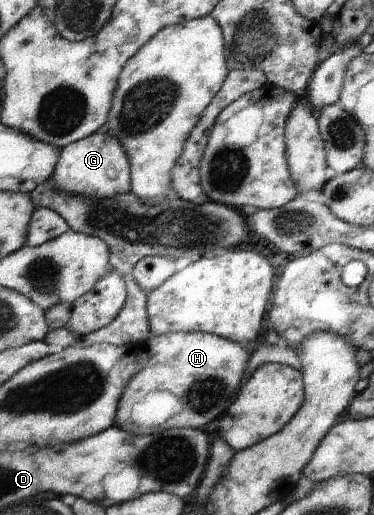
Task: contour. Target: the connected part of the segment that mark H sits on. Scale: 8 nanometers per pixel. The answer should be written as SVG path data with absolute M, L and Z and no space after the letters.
M201 332L158 335L149 339L144 348L140 369L129 379L118 401L114 426L125 429L123 431L133 431L133 423L138 427L159 427L164 430L169 427L197 429L220 418L229 409L240 389L246 363L250 358L244 344Z

